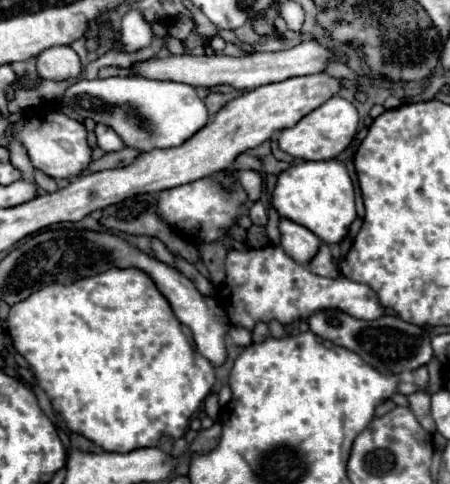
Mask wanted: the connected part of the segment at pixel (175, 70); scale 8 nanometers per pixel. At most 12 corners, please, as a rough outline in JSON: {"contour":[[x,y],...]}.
{"contour":[[316,40],[282,52],[166,56],[130,74],[190,86],[254,90],[324,72],[332,50]]}

